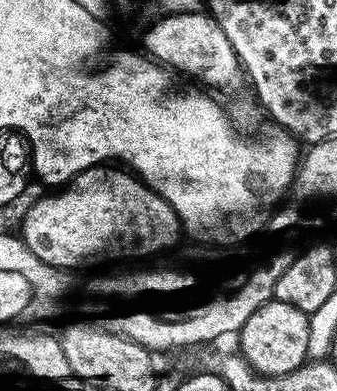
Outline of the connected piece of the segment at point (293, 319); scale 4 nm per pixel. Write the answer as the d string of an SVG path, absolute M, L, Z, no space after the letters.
M273 298L269 303L256 309L248 321L244 321L237 336L240 354L253 371L259 375L287 375L303 366L308 356L308 333L310 332L310 316L307 312L296 309L292 305L284 305Z

